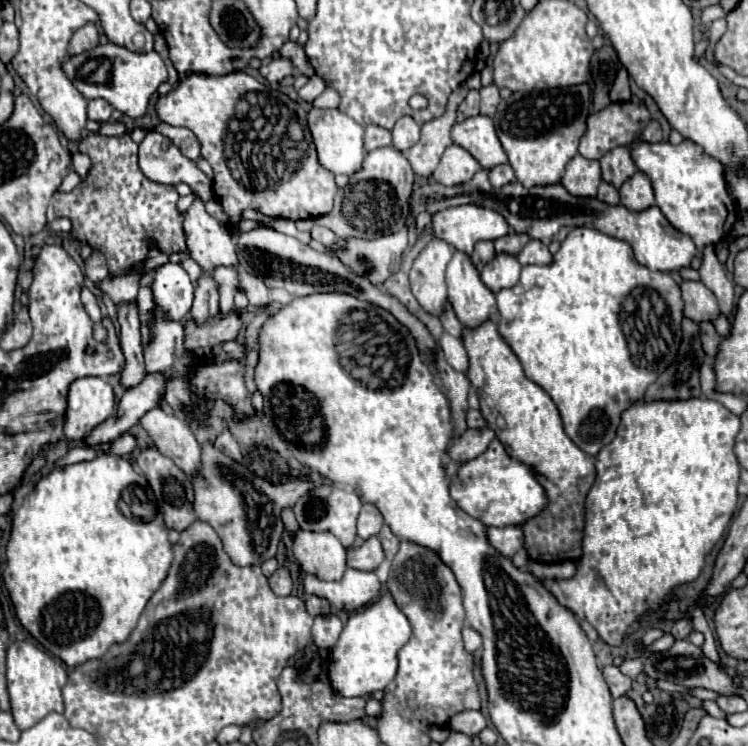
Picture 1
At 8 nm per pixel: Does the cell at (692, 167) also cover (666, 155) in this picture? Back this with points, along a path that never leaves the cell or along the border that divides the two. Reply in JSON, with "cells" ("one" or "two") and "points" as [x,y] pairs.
{"cells":"one","points":[[679,164]]}

